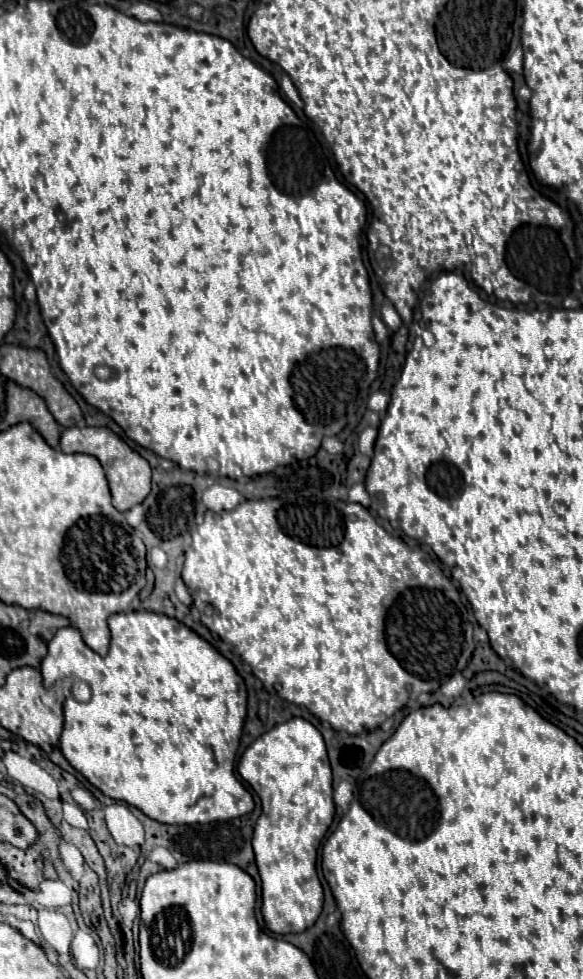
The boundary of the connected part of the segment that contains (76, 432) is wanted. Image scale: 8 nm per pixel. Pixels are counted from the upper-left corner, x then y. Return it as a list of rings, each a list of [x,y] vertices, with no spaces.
[[[71,427],[61,435],[61,449],[65,453],[87,453],[101,461],[107,471],[109,489],[113,495],[113,507],[119,511],[129,511],[133,505],[141,503],[151,491],[151,467],[149,463],[133,451],[119,435],[107,427]]]

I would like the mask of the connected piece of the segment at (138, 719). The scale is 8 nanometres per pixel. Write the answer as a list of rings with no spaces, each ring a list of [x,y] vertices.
[[[131,611],[131,613],[115,613],[108,619],[108,627],[111,631],[109,653],[105,657],[99,657],[95,651],[91,651],[83,639],[77,627],[63,627],[55,633],[55,637],[49,643],[47,657],[41,661],[41,675],[45,685],[53,685],[55,681],[63,677],[77,677],[85,681],[91,687],[91,699],[87,703],[79,703],[73,697],[69,697],[63,705],[65,711],[65,727],[61,733],[61,751],[65,759],[97,789],[101,789],[107,797],[125,801],[137,809],[141,809],[147,817],[159,821],[159,823],[169,823],[169,825],[193,825],[193,823],[211,823],[211,821],[223,821],[223,819],[235,819],[241,817],[249,811],[253,811],[255,803],[251,793],[243,787],[243,783],[235,777],[235,755],[239,749],[239,739],[241,739],[241,729],[243,721],[247,715],[247,687],[243,677],[235,671],[233,663],[225,659],[209,641],[199,637],[193,629],[183,625],[181,621],[153,613],[153,611]]]

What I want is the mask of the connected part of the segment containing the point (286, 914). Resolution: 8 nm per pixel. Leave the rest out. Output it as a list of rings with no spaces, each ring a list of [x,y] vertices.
[[[293,717],[285,723],[275,725],[273,729],[263,733],[253,745],[249,745],[247,751],[241,755],[237,769],[239,775],[261,797],[261,807],[263,807],[263,813],[257,819],[253,833],[253,851],[263,881],[261,887],[263,919],[273,933],[279,935],[301,933],[317,921],[323,909],[323,887],[315,863],[317,863],[317,849],[321,845],[321,839],[325,837],[335,815],[333,775],[331,775],[331,765],[329,765],[329,755],[323,735],[309,721],[301,717]]]

